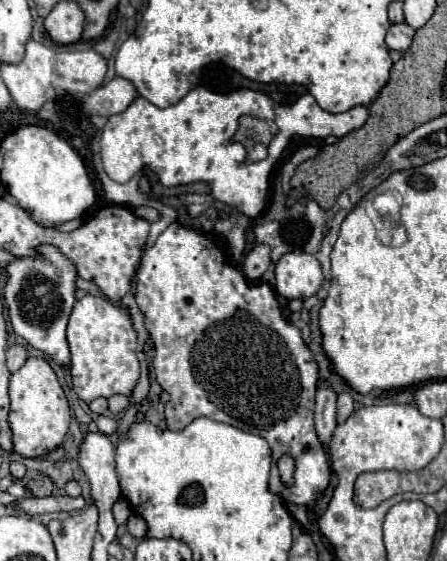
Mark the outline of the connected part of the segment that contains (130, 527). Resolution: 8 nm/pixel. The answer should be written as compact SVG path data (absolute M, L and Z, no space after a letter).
M130 514L128 522L126 522L126 530L130 536L142 540L146 536L146 522L138 514Z

